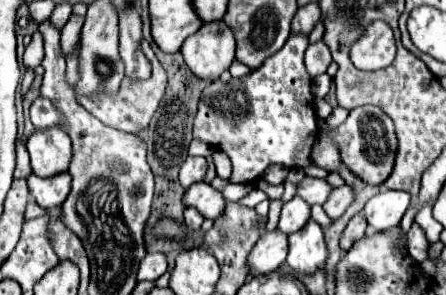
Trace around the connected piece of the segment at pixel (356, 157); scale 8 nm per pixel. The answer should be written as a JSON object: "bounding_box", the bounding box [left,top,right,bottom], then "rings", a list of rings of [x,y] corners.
{"bounding_box":[321,106,397,186],"rings":[[[359,106],[351,110],[349,118],[337,128],[321,122],[321,134],[329,134],[333,138],[335,146],[339,148],[341,162],[365,184],[383,186],[385,180],[391,176],[397,156],[397,134],[391,118],[377,106]]]}

